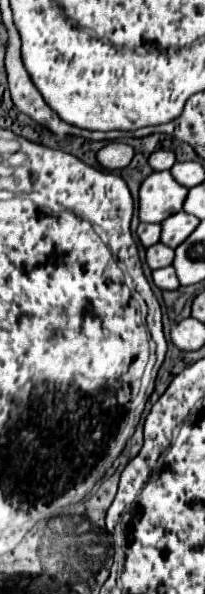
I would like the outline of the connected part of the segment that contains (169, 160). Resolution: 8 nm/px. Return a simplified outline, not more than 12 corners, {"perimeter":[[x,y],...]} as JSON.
{"perimeter":[[152,152],[148,164],[152,170],[170,170],[174,152]]}

